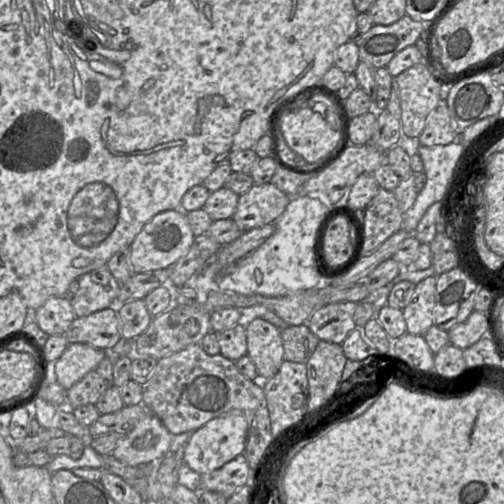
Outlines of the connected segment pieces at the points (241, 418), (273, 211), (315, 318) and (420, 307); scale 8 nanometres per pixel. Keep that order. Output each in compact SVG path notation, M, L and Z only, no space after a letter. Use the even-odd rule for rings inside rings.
M231 410L208 421L192 433L184 446L184 464L197 475L207 474L221 468L239 454L243 454L248 428L248 419L239 410Z
M271 182L254 184L239 195L232 219L243 231L273 224L285 210L290 198Z
M349 301L325 304L304 324L307 324L319 340L341 344L356 328L354 322L356 306L357 303Z
M437 276L428 277L417 284L410 302L402 310L407 333L424 336L434 325L437 278Z

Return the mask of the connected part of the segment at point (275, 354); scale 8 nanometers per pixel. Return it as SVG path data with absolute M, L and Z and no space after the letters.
M261 317L246 326L247 355L256 366L259 381L272 378L284 361L281 330Z

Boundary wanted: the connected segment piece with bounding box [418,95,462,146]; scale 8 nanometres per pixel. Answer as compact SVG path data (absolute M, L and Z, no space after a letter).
M443 95L435 109L427 116L424 129L418 137L418 144L423 146L446 145L459 139L461 132L454 129Z

